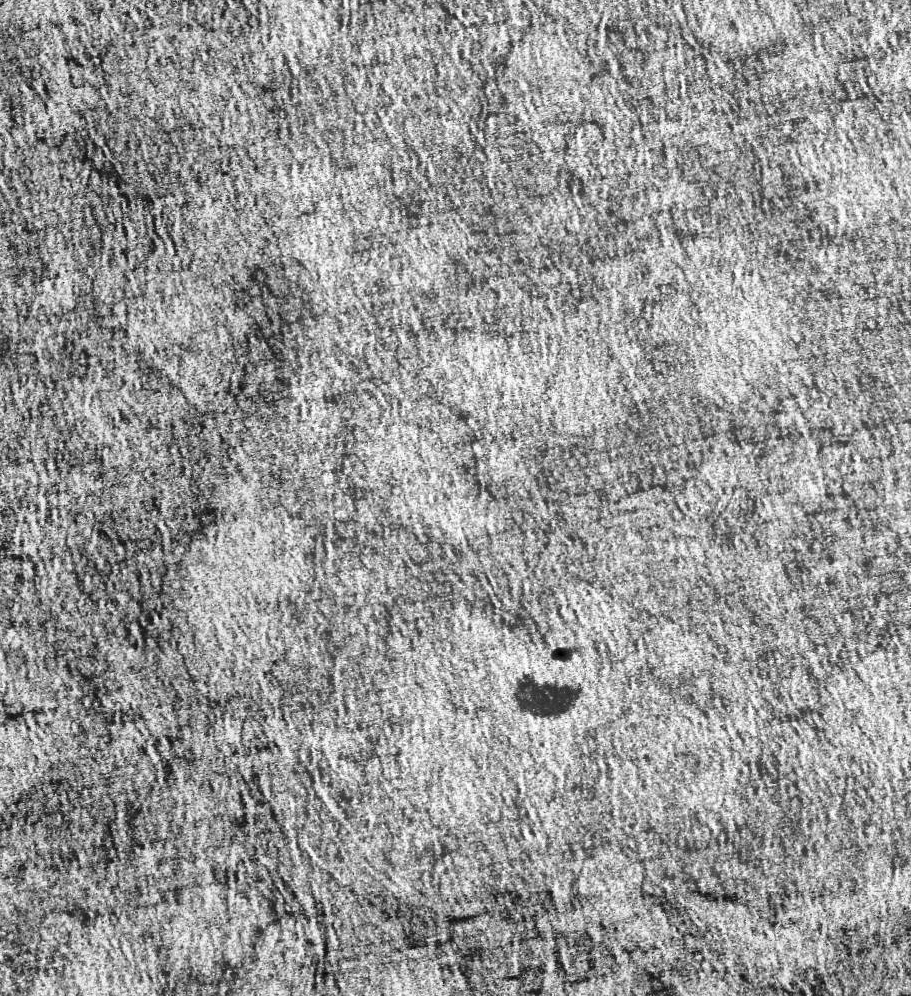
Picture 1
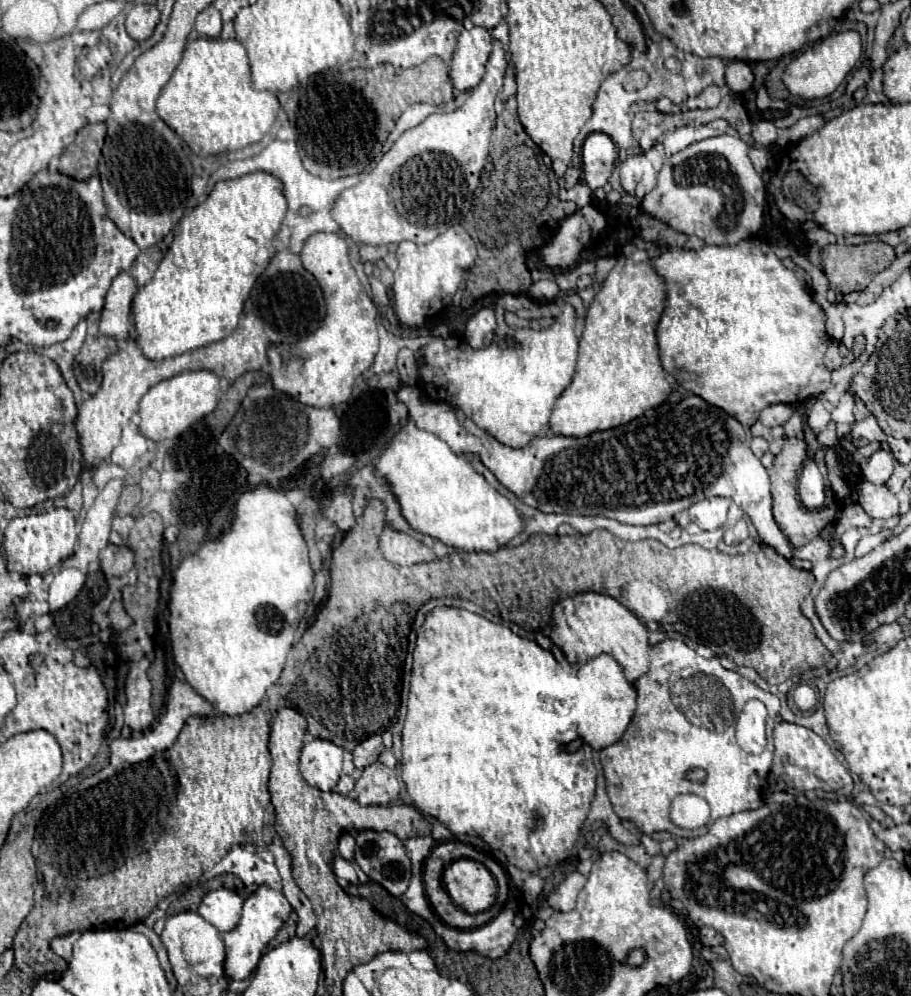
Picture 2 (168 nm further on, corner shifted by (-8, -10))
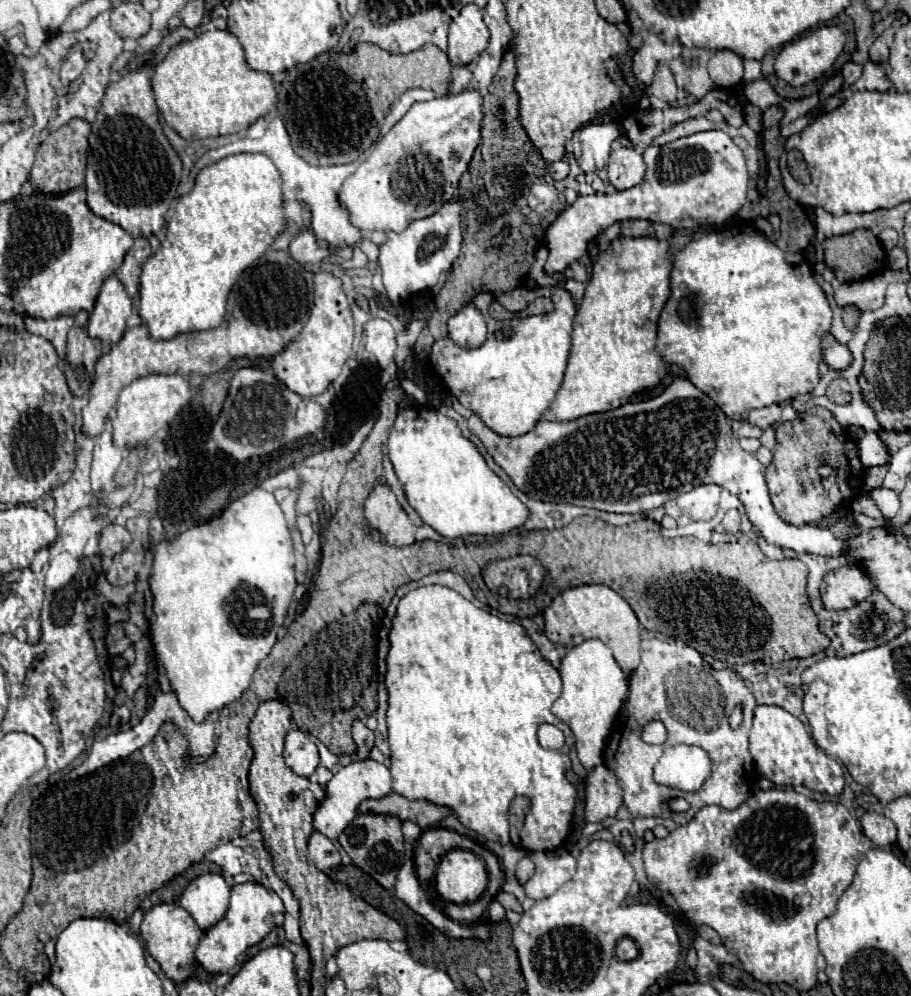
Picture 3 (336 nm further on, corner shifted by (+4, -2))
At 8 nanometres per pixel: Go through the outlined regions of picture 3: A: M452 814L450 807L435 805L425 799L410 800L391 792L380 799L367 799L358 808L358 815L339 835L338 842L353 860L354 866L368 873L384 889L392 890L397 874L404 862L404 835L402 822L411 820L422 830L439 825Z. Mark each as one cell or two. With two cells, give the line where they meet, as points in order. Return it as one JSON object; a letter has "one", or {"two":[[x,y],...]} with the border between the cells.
{"A":{"two":[[358,814],[360,812],[393,814],[401,822]]}}

